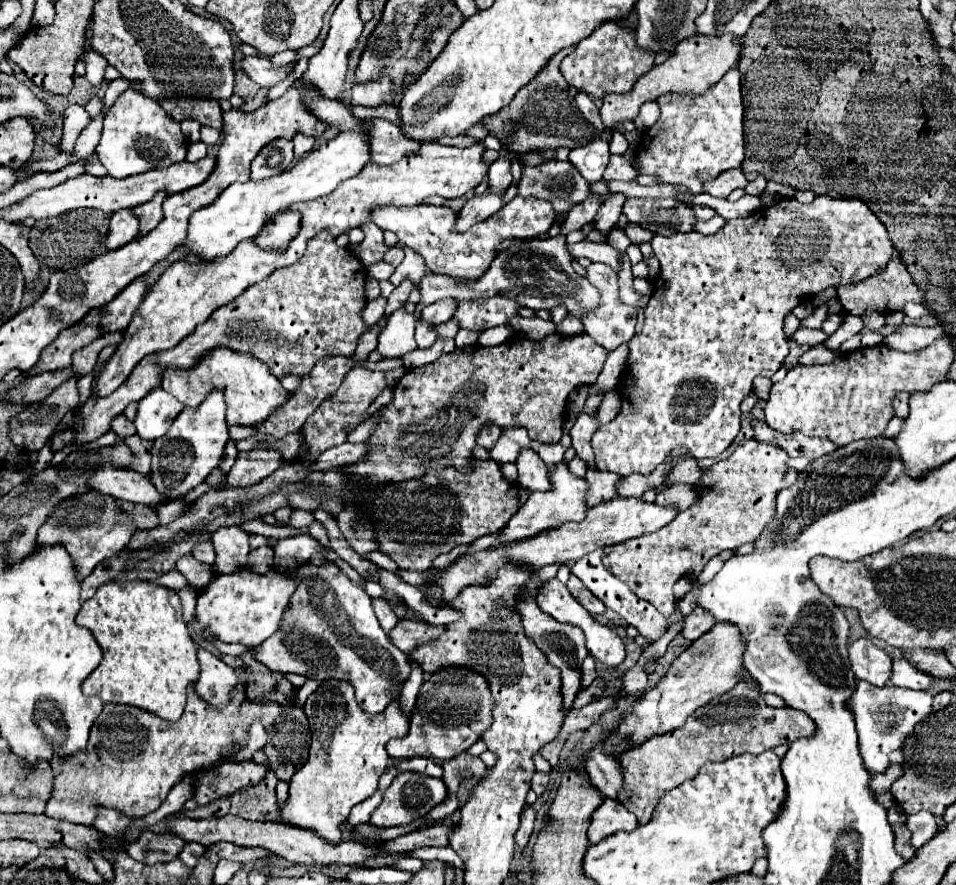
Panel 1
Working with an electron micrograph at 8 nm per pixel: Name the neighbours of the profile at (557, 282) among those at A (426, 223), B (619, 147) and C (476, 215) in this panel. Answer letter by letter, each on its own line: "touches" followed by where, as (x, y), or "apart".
A: touches (464, 281)
B: apart
C: apart

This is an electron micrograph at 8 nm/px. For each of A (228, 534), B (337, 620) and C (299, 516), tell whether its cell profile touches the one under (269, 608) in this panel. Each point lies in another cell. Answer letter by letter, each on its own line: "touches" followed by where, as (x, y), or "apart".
A: touches (229, 572)
B: touches (283, 611)
C: apart

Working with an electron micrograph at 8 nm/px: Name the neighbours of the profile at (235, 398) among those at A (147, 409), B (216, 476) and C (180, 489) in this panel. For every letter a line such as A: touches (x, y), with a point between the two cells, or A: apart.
A: touches (172, 395)
B: apart
C: touches (224, 403)

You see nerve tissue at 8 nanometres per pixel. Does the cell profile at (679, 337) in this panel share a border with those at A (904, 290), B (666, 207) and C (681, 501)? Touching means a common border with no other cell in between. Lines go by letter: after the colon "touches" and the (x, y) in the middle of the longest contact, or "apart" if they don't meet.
A: touches (865, 278)
B: touches (673, 233)
C: apart

